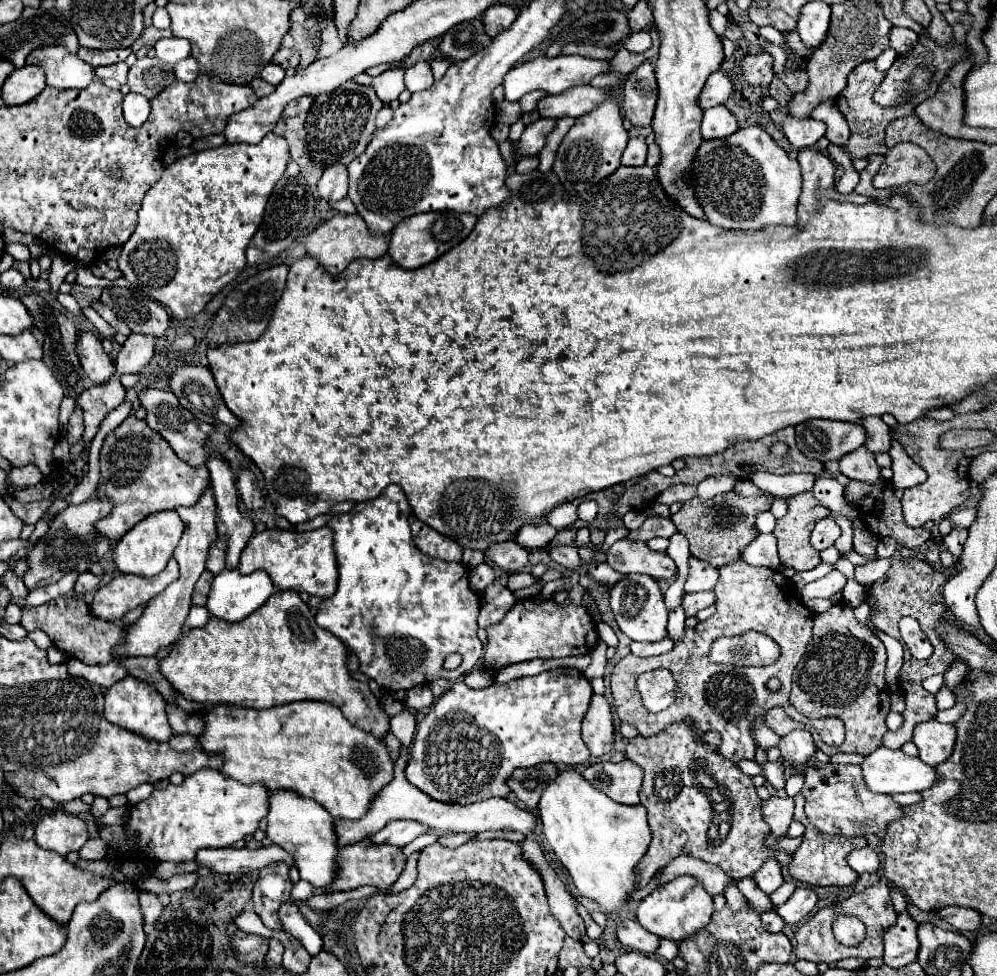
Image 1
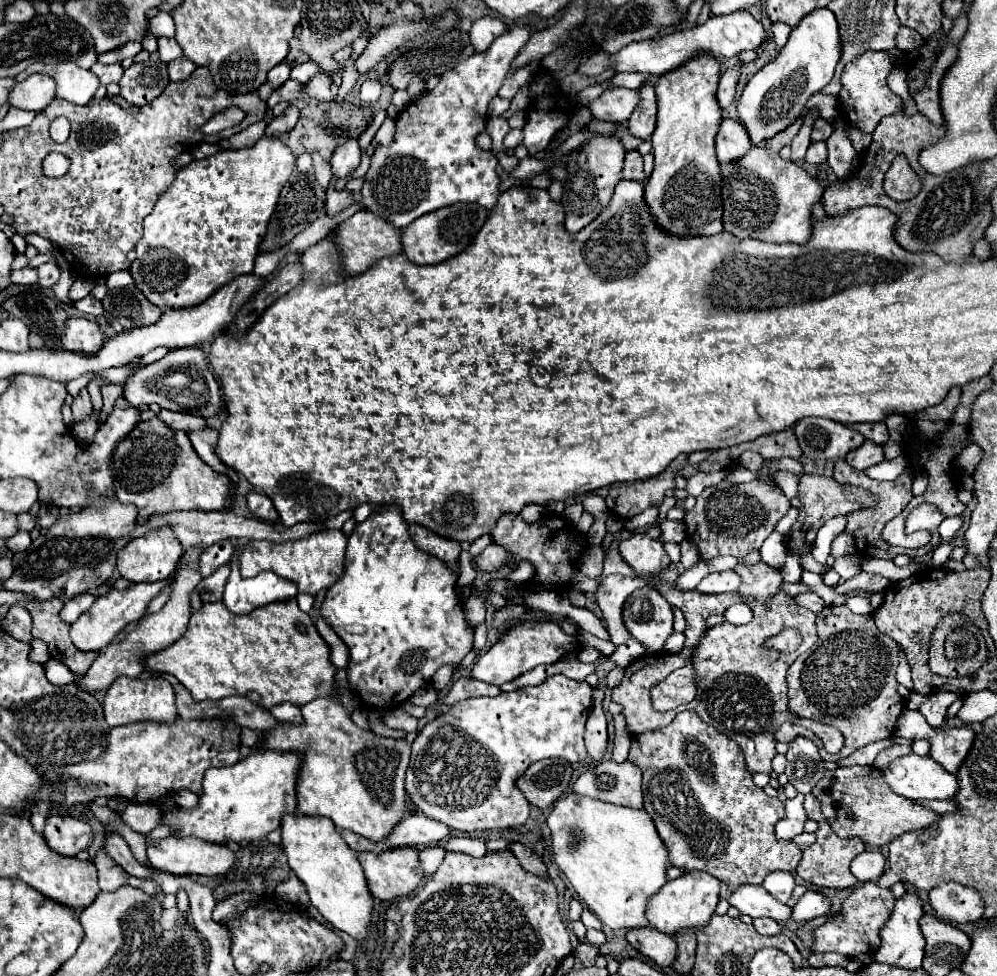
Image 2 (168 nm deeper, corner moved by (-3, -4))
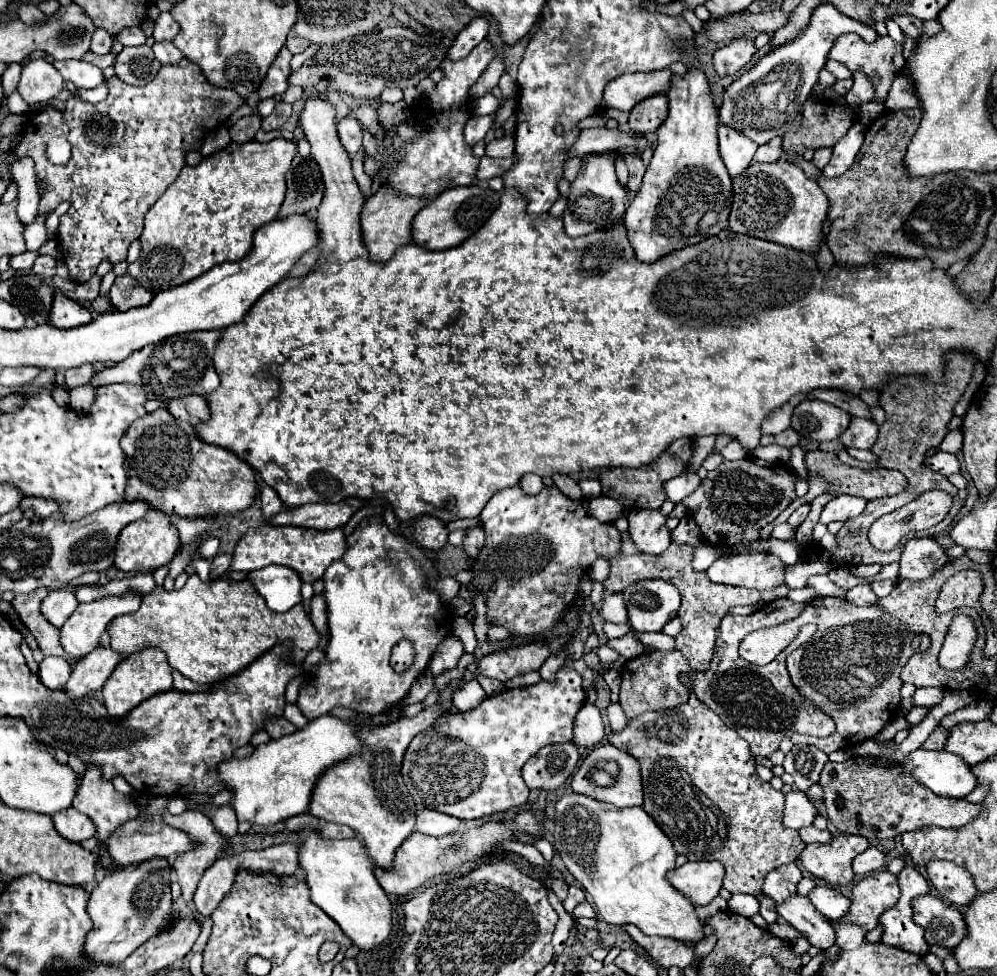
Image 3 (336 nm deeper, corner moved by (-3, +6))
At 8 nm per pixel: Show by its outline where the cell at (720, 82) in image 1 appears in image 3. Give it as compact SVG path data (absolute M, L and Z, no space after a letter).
M739 37L733 39L731 43L727 43L725 47L719 47L713 53L713 67L715 73L719 77L727 77L727 75L735 75L737 71L741 71L755 55L755 43L749 37Z

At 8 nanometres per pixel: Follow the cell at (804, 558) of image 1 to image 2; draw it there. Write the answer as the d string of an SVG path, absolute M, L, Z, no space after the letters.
M803 475L799 479L799 493L797 493L797 499L799 499L799 517L797 521L793 523L789 535L787 535L787 549L789 553L797 555L799 559L803 559L805 555L811 553L811 545L813 545L813 539L819 531L819 527L831 519L831 517L839 517L839 515L847 515L859 507L865 507L865 505L871 505L873 497L861 489L851 489L851 497L847 495L847 489L843 485L839 485L835 479L829 479L829 477L819 477L819 475Z

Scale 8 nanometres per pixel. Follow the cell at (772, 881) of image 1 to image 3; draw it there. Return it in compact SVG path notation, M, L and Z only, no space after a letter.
M783 865L777 867L775 871L771 871L765 879L763 885L763 893L769 895L773 901L783 903L787 901L791 895L797 893L797 883L803 879L803 873L799 871L799 867L793 865Z

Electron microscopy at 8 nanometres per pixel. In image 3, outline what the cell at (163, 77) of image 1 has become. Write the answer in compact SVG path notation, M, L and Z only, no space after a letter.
M139 45L139 47L123 47L113 67L117 77L123 79L125 83L143 85L157 75L161 63L155 59L149 45Z

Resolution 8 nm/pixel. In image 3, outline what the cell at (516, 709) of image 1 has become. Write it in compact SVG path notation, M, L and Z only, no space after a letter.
M563 667L563 669L557 671L557 679L555 681L539 681L537 685L521 687L521 689L505 689L503 693L497 693L497 695L487 697L477 709L473 709L469 713L453 711L453 713L441 717L431 729L415 735L415 739L409 743L409 747L405 751L403 765L401 765L401 775L405 779L405 785L407 785L409 793L411 793L411 797L415 799L415 803L417 803L419 809L435 809L439 813L447 813L447 815L453 815L457 819L479 819L479 817L485 817L485 815L491 815L491 813L497 813L497 811L507 811L507 809L513 809L513 807L521 807L527 801L527 795L529 795L529 787L525 785L525 781L521 777L521 767L541 747L553 745L553 743L567 743L567 741L573 739L573 719L575 719L579 707L583 707L583 703L585 703L585 689L581 687L579 673L573 671L573 669Z

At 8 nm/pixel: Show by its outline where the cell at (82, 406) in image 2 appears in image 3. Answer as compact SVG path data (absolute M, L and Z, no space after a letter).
M89 363L85 365L79 365L75 369L67 369L65 371L65 383L67 387L77 387L77 385L85 385L91 381L91 375L93 375L93 367Z

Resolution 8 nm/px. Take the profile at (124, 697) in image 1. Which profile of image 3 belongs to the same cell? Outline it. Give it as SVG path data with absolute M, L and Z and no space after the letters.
M145 647L139 653L127 655L115 667L111 677L103 685L103 701L111 717L125 717L133 707L137 707L147 697L161 693L161 691L169 691L171 687L173 687L173 677L171 677L171 667L167 663L165 653L157 647Z

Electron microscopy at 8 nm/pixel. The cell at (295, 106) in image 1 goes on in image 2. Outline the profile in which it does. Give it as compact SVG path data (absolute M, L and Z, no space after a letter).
M287 107L279 117L275 117L269 125L267 125L267 135L277 137L277 135L285 135L289 133L299 121L299 109L297 107Z

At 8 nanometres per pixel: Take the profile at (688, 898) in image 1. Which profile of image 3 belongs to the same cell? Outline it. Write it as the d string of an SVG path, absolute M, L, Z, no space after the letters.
M687 861L683 867L675 867L667 873L667 879L671 881L671 885L679 889L683 895L687 895L687 899L691 899L695 907L707 905L719 895L723 877L725 877L725 869L719 861Z

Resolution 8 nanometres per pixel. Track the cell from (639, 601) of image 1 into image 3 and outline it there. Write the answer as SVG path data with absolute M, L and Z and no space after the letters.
M643 579L623 591L629 625L635 631L661 631L679 611L679 591L663 579Z

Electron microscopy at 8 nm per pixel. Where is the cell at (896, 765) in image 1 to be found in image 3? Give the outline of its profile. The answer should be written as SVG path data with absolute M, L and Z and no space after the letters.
M917 749L909 755L905 767L915 781L943 797L967 797L977 787L971 767L949 751Z

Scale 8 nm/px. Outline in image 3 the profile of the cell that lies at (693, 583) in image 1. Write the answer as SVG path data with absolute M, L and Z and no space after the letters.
M731 553L717 559L707 575L715 583L769 591L785 581L785 563L771 553Z

